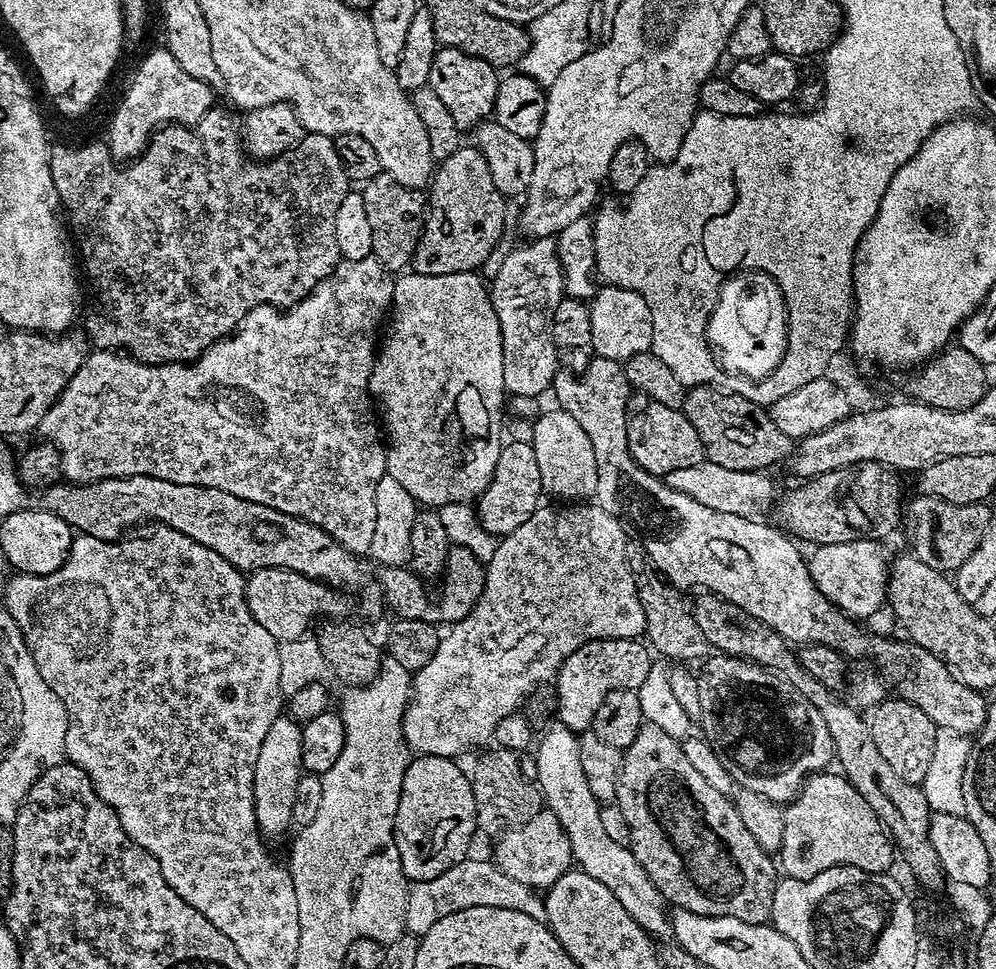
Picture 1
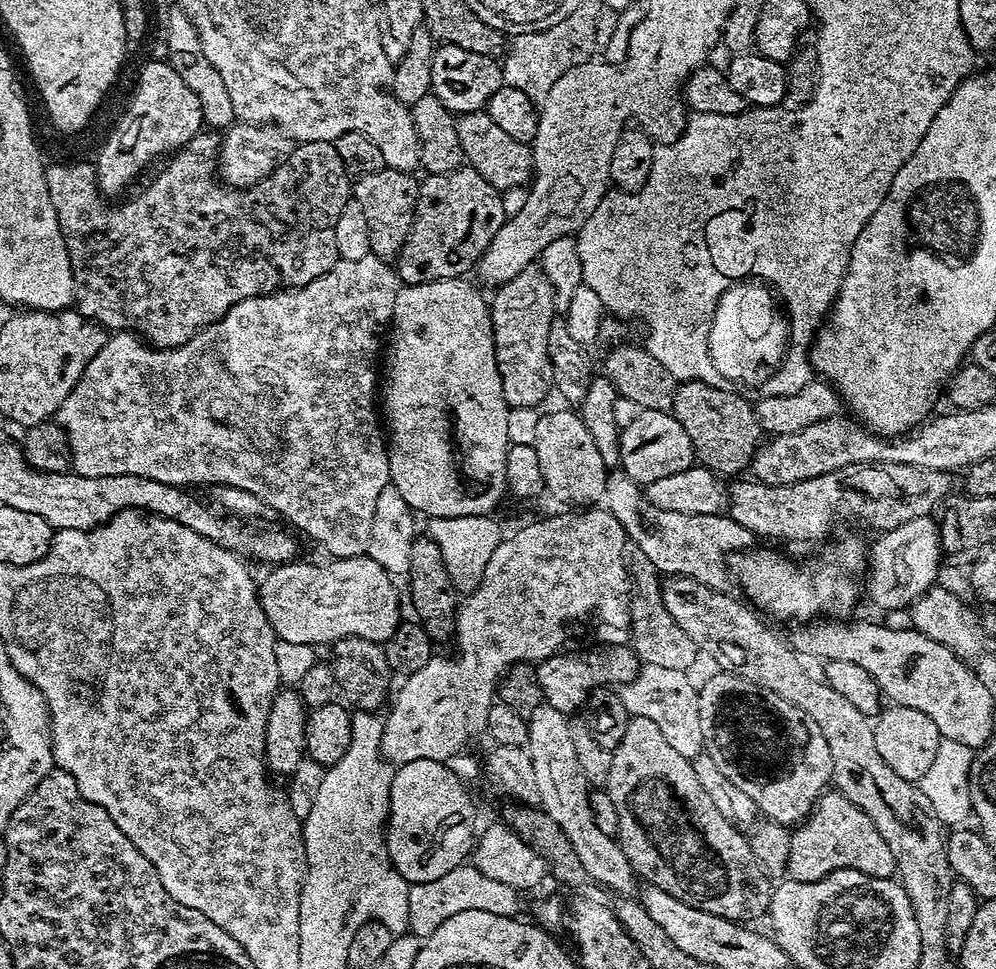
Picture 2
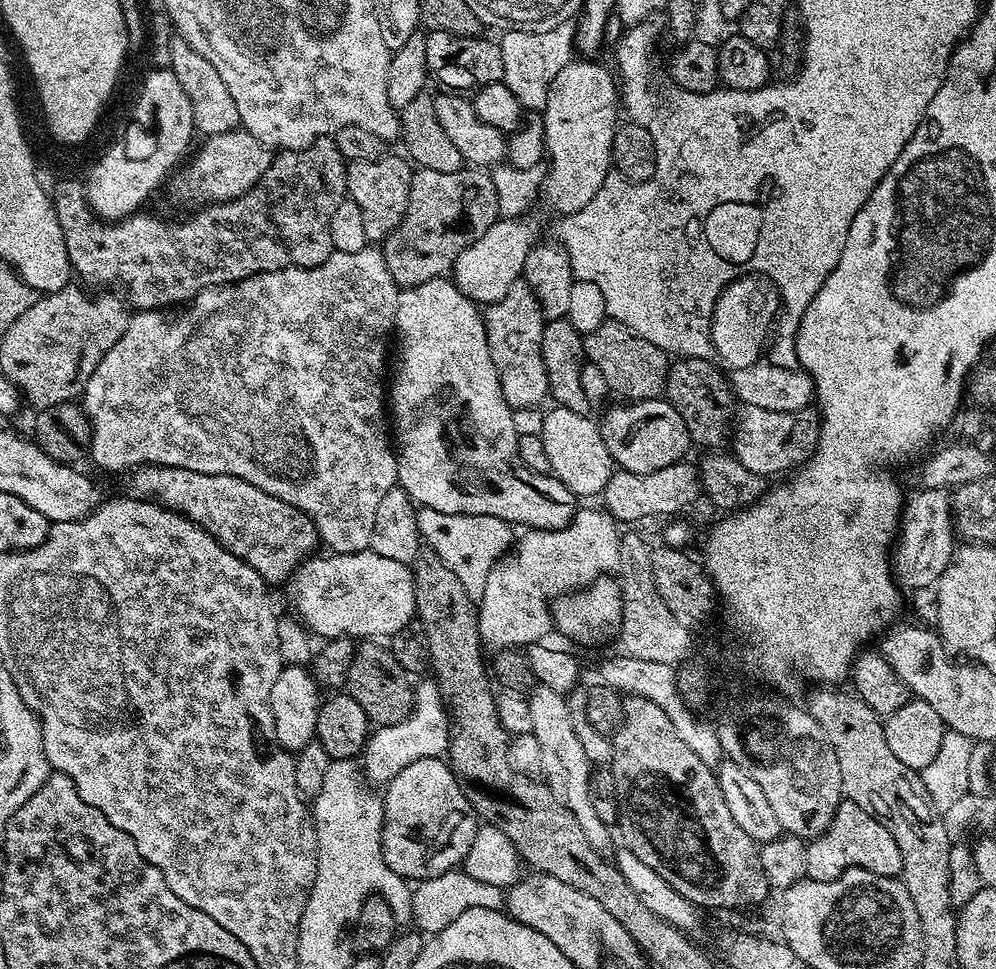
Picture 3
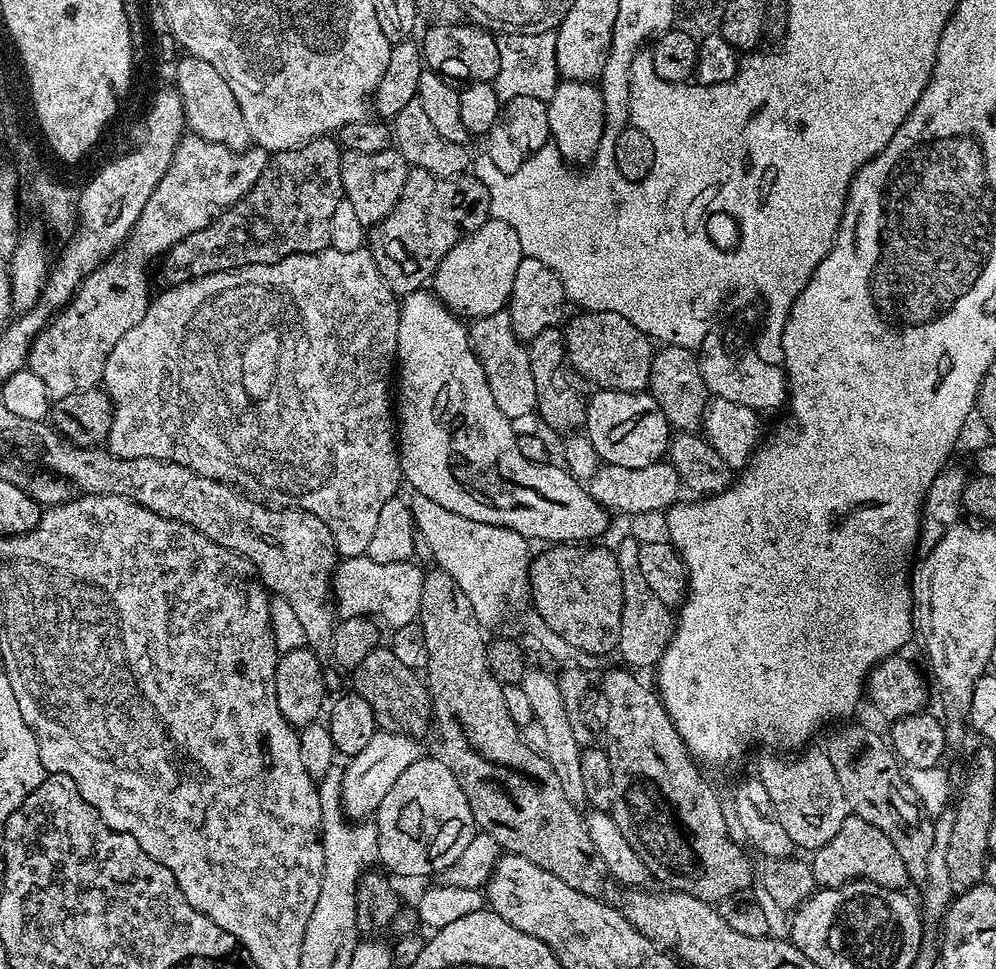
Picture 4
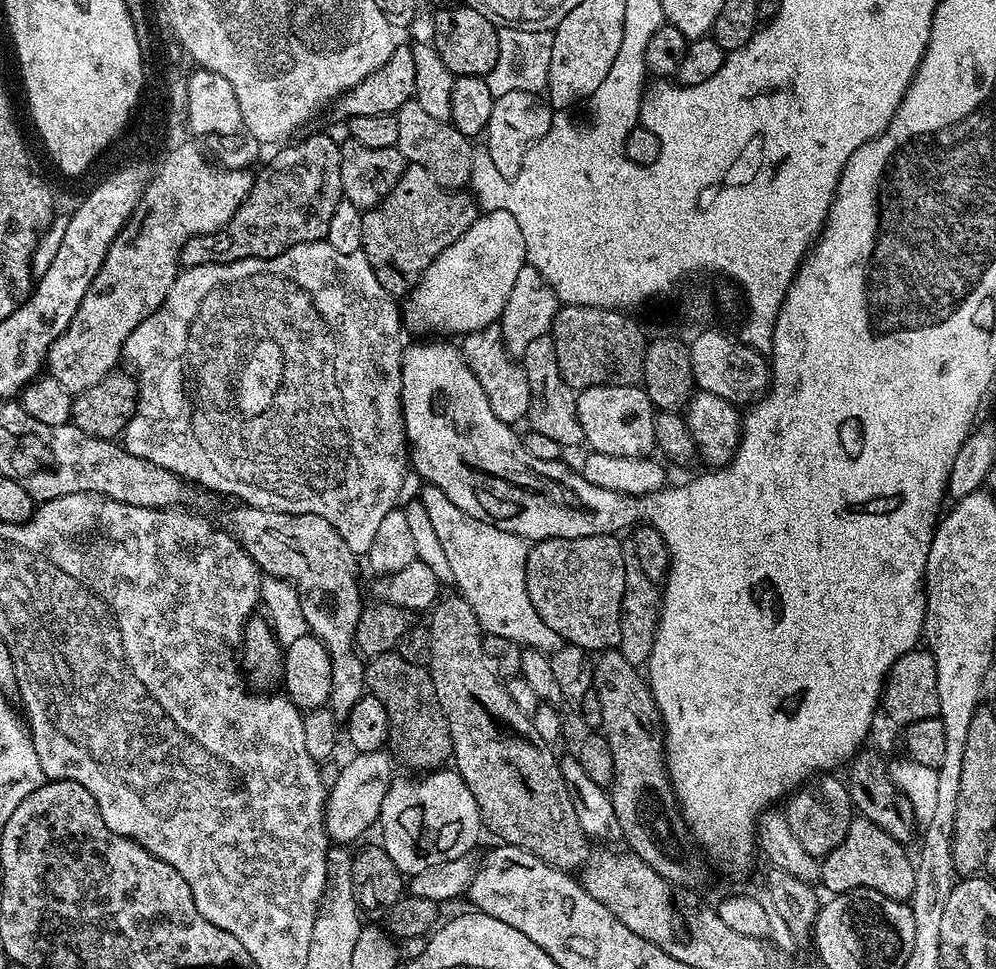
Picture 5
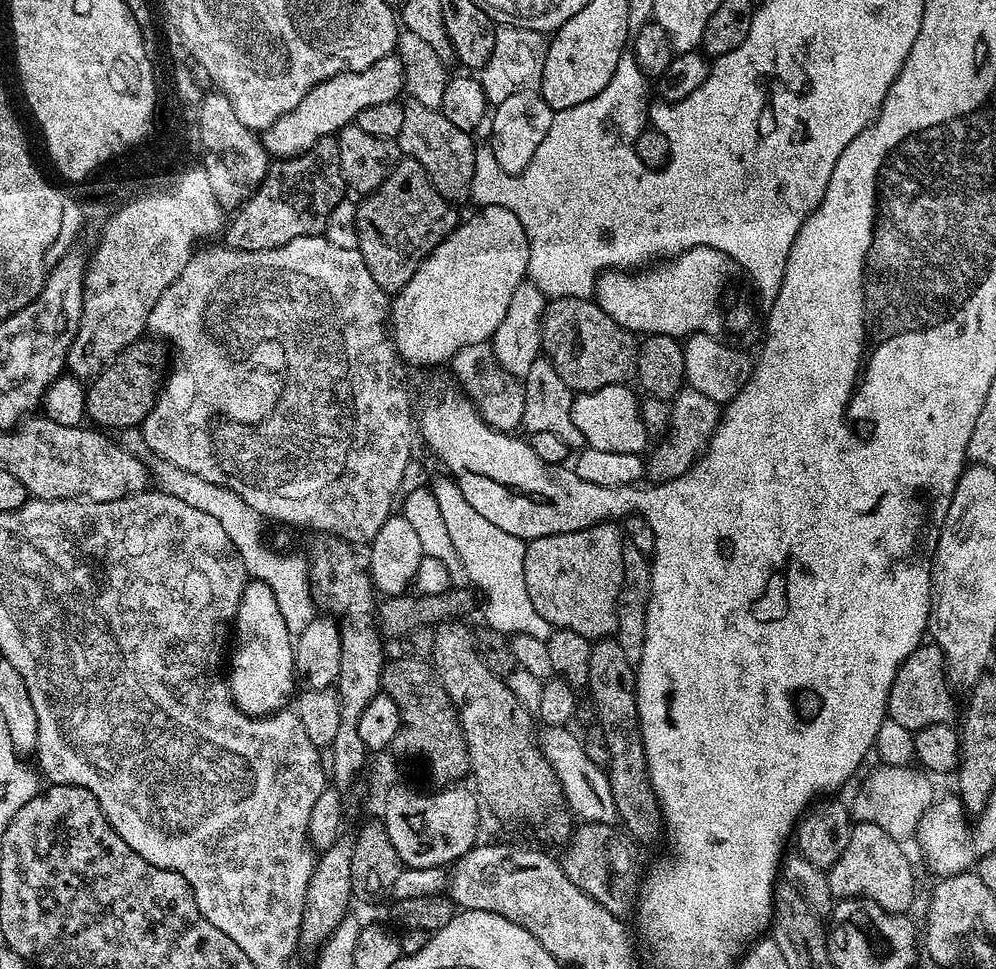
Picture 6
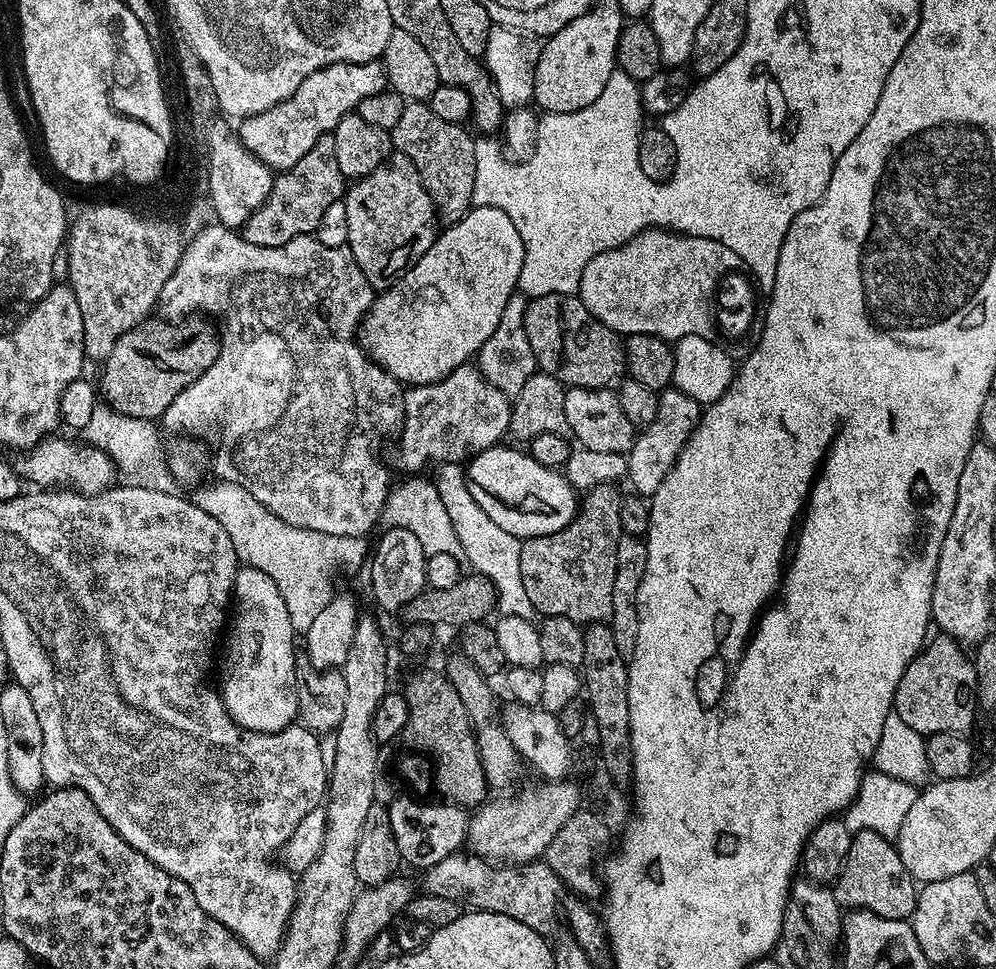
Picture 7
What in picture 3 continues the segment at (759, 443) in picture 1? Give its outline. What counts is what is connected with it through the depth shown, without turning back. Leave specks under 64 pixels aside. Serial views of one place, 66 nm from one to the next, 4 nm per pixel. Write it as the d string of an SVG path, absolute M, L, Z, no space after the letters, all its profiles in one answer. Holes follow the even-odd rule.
M704 358L675 361L666 376L665 399L685 422L689 441L701 444L704 450L723 449L730 440L730 425L734 420L734 396L729 385L716 377L716 372Z

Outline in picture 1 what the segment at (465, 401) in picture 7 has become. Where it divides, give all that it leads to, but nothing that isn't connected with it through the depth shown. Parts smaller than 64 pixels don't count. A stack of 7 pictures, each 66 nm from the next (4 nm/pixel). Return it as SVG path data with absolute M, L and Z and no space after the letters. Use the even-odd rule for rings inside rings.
M551 236L529 239L528 244L516 248L505 255L500 268L494 272L490 280L490 295L494 314L498 314L498 326L502 330L502 378L504 391L513 397L528 396L540 398L553 387L553 380L562 365L552 337L552 323L554 314L558 310L560 301L565 299L564 271L556 253L556 241Z

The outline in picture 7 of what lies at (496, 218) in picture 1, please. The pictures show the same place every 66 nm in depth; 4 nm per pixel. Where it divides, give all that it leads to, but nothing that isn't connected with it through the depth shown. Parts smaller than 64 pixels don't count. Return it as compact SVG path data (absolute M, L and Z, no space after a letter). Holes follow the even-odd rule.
M393 151L378 170L351 181L342 199L348 228L346 247L354 254L354 262L358 262L374 290L398 283L436 241L436 207L414 162L406 154Z

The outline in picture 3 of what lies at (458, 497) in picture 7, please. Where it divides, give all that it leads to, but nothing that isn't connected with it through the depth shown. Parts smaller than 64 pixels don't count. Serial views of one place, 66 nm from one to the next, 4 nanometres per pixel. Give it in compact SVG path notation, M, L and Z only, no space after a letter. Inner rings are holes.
M425 507L417 511L416 517L421 541L431 552L438 554L438 558L442 558L442 562L446 562L446 566L450 566L454 574L458 574L458 582L462 582L466 594L473 601L480 601L488 575L509 555L513 547L513 525L502 518L486 514L442 514L442 510Z

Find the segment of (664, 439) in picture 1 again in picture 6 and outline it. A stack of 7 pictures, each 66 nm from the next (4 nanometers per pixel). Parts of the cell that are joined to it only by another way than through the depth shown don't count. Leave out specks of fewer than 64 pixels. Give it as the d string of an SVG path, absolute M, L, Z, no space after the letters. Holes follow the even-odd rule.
M627 383L612 384L593 392L573 395L574 426L578 426L587 447L594 450L614 450L614 454L640 454L645 451L644 447L649 447L650 437L642 422L640 400L630 388Z

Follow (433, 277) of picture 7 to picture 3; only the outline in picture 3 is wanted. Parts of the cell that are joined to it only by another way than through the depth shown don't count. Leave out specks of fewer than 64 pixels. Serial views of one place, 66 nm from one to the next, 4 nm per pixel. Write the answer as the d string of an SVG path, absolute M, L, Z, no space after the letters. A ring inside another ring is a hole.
M497 219L494 227L486 230L486 234L482 234L482 238L475 240L466 250L462 250L462 254L457 258L454 265L454 283L456 288L478 306L496 304L502 298L506 298L506 294L510 289L517 287L524 271L526 254L534 244L532 232L524 223L523 219Z

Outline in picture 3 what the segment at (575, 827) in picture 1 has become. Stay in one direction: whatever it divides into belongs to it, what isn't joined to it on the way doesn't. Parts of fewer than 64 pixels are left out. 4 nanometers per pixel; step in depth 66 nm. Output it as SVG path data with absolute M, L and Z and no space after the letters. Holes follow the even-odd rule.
M537 683L527 693L527 697L532 723L531 732L538 740L541 751L539 771L542 773L543 783L547 784L558 803L578 822L586 842L590 842L592 848L604 850L608 844L610 828L600 821L589 801L590 780L594 768L589 764L582 745L578 743L578 738L574 734L574 722L570 719L570 706L565 695L544 684Z

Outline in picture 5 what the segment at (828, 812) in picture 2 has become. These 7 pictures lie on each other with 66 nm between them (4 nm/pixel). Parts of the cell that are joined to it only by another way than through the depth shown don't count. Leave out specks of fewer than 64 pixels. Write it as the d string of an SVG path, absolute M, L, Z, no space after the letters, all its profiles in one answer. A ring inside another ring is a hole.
M853 818L850 830L846 830L844 841L830 855L823 857L820 884L828 887L829 893L832 894L865 888L878 890L878 894L886 894L886 898L911 901L914 894L916 865L913 857L908 857L908 852L904 848L907 847L901 841L886 834L886 830L882 830L874 822Z

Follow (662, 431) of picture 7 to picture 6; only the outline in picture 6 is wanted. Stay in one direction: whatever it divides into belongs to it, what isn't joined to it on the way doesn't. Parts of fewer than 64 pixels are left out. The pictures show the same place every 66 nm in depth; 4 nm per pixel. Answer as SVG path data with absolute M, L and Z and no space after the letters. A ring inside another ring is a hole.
M684 386L670 401L672 421L668 423L668 430L664 433L656 449L651 449L652 457L646 460L646 476L649 481L663 482L673 480L687 472L698 457L708 447L709 440L716 433L716 427L722 419L721 405L715 404L706 394L698 394L698 390Z

